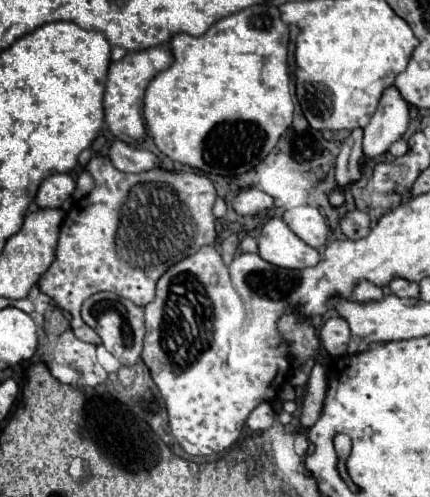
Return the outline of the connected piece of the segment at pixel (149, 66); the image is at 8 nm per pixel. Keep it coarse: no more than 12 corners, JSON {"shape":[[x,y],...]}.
{"shape":[[170,48],[110,64],[104,112],[118,140],[146,134],[144,90],[172,64]]}

